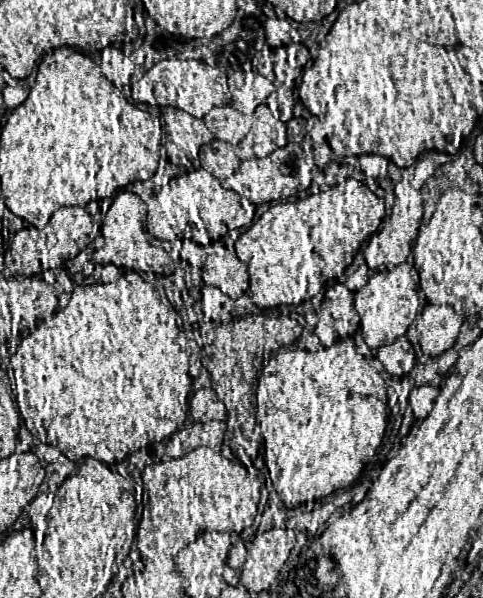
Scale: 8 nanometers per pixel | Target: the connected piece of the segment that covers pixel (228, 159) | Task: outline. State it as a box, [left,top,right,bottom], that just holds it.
[200,140,240,180]

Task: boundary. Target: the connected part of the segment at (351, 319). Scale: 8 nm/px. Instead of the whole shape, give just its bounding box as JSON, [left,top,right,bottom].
[316,282,360,346]

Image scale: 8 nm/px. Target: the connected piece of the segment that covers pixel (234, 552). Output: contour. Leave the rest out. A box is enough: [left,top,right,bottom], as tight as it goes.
[228,540,248,568]

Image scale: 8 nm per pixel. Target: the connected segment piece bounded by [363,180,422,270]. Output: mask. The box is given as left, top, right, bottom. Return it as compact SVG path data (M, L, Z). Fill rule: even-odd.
M406 180L398 182L398 186L394 188L394 194L396 194L396 204L392 208L392 214L390 214L388 222L384 224L384 228L380 232L375 232L369 236L363 249L366 264L372 270L380 270L380 268L386 268L386 266L402 264L406 260L406 254L408 254L408 248L410 248L410 240L418 234L418 228L420 228L422 194L418 190L414 190L410 186L410 182L406 182Z

